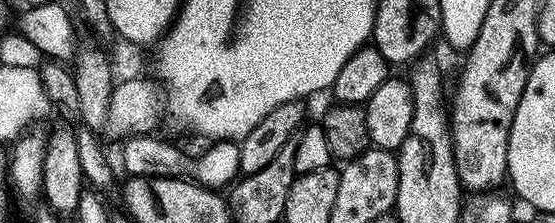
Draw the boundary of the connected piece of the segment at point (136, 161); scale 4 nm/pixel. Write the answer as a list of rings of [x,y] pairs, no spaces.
[[[136,134],[132,137],[123,139],[122,146],[124,151],[121,152],[120,158],[124,161],[125,175],[134,178],[171,178],[173,176],[190,176],[191,181],[199,182],[201,186],[206,186],[210,190],[219,191],[220,186],[225,188],[231,187],[237,181],[240,174],[240,165],[238,164],[239,145],[232,140],[216,140],[211,143],[209,150],[204,150],[200,158],[187,158],[182,151],[176,146],[171,146],[168,142],[159,142],[156,136],[152,134]]]

